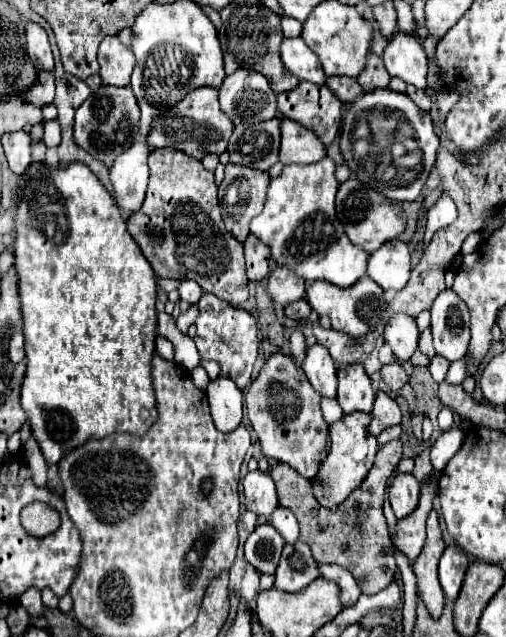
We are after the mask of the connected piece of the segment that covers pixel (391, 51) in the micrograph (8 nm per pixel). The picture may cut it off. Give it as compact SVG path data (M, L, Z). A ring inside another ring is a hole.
M398 32L394 40L388 42L382 58L390 76L402 78L406 84L422 90L428 88L428 58L422 44L414 36Z

